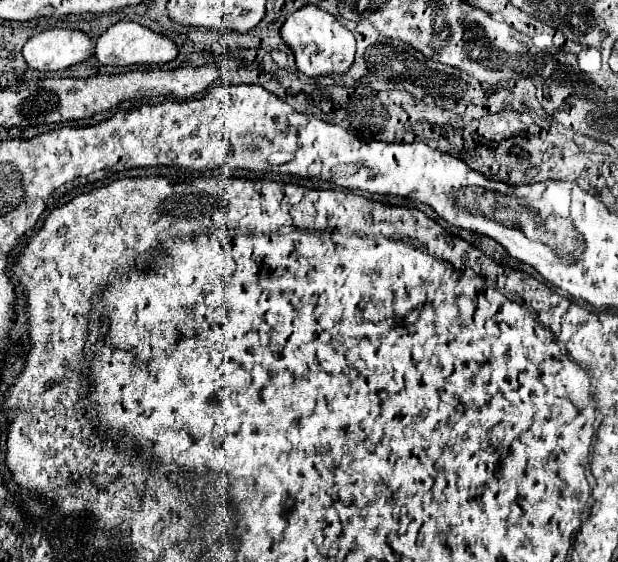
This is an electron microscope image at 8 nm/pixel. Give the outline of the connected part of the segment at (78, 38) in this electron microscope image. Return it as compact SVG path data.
M48 29L30 37L22 53L36 71L62 71L86 61L94 53L94 41L76 29Z

